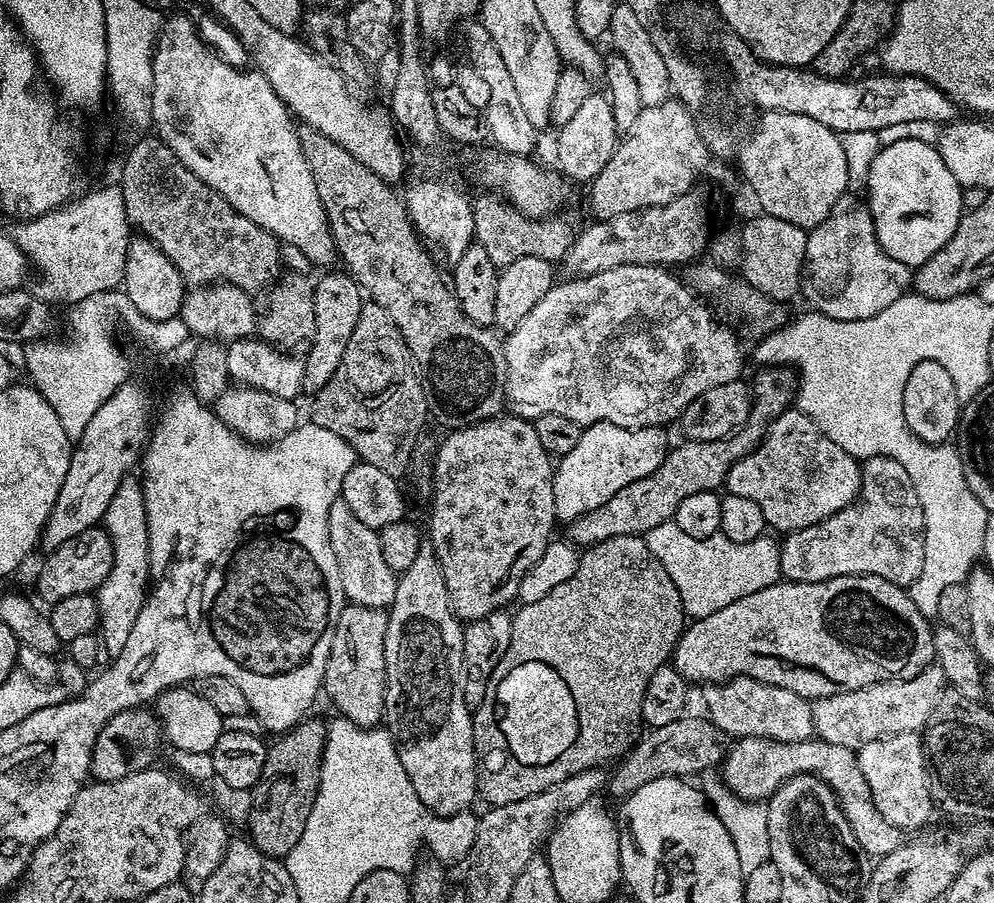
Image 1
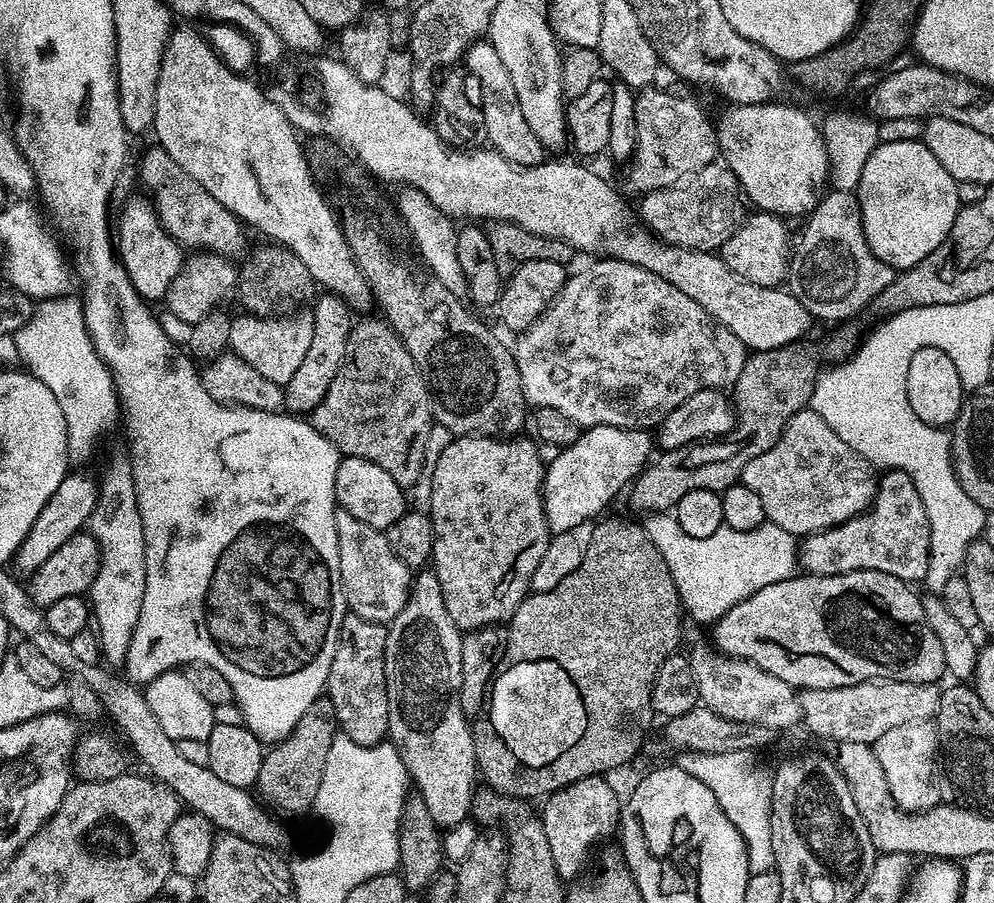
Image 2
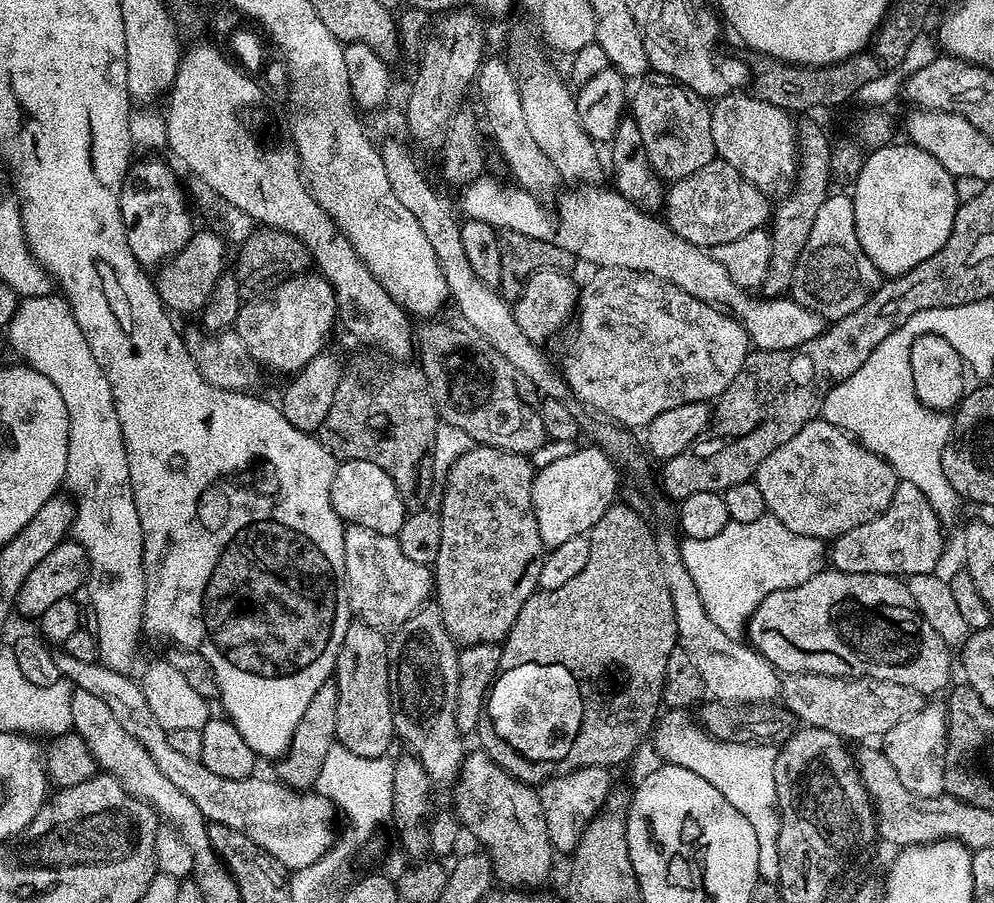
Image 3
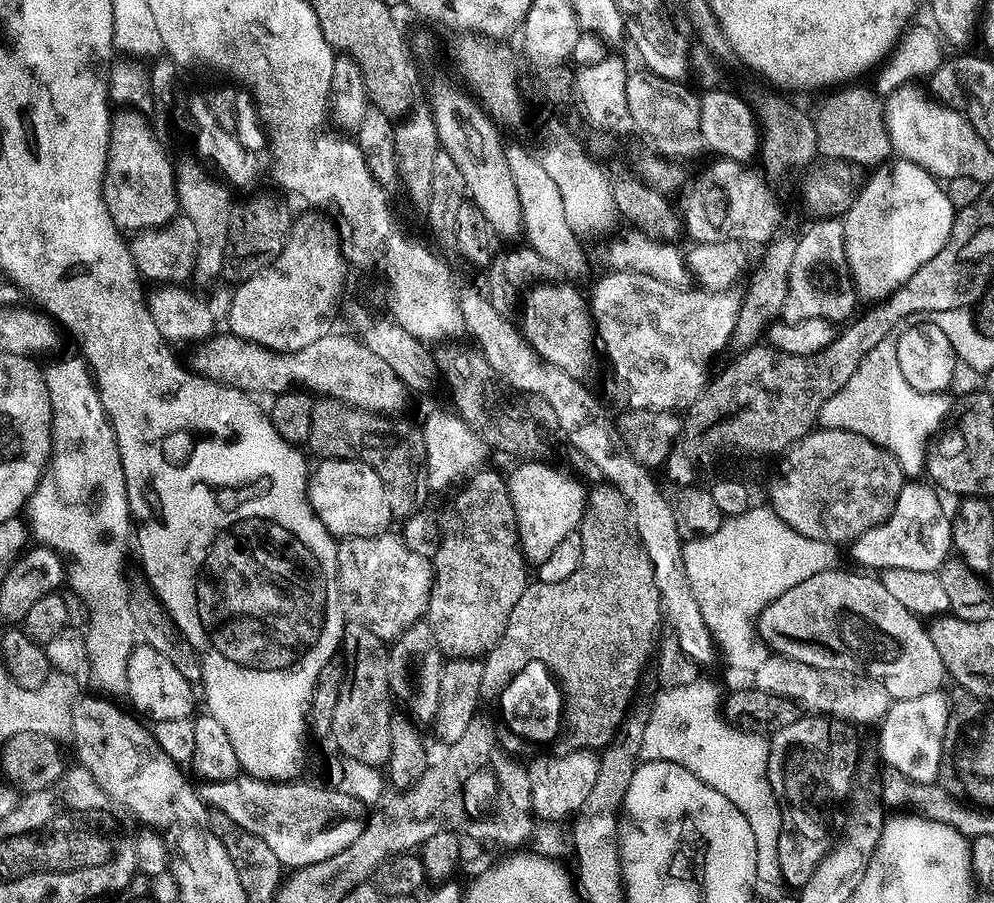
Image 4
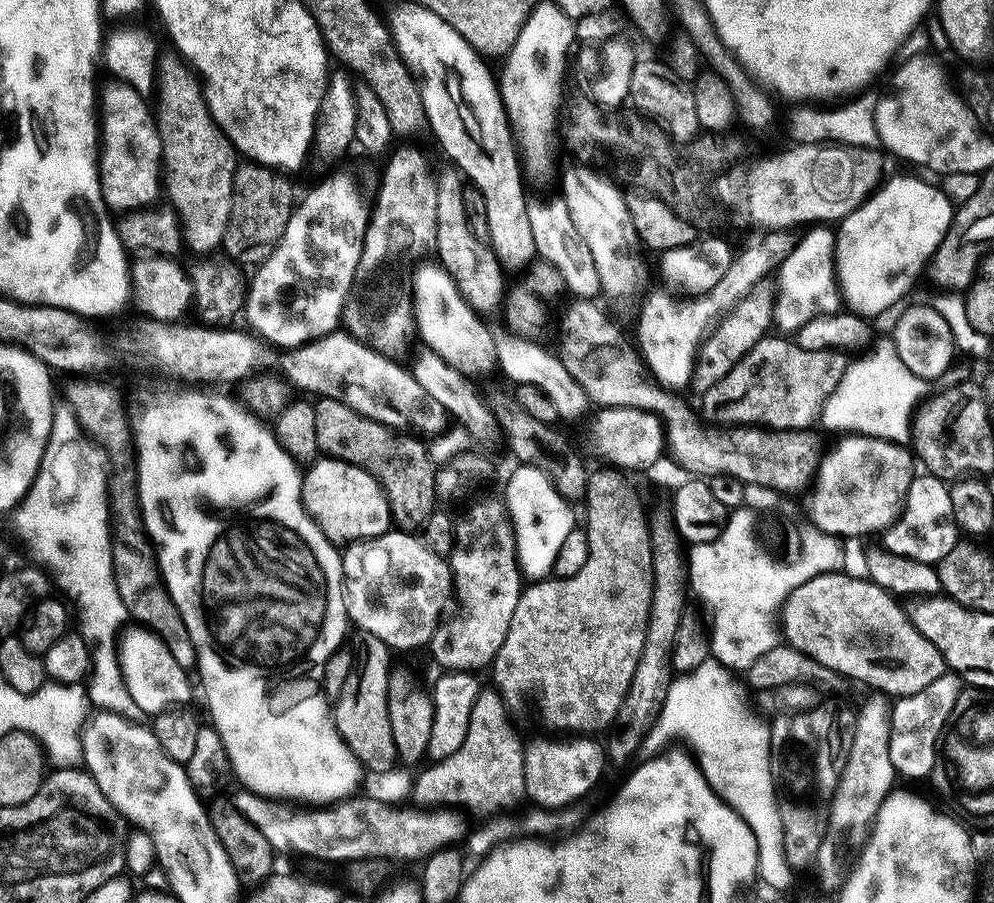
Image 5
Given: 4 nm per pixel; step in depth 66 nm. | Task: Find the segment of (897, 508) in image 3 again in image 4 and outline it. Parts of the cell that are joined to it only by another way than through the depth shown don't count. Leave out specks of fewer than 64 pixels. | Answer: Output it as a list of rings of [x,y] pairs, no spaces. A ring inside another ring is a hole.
[[[908,482],[900,489],[892,513],[881,524],[875,524],[851,541],[852,556],[864,570],[900,569],[902,571],[933,572],[949,559],[953,551],[952,525],[940,505],[937,489],[927,483]]]

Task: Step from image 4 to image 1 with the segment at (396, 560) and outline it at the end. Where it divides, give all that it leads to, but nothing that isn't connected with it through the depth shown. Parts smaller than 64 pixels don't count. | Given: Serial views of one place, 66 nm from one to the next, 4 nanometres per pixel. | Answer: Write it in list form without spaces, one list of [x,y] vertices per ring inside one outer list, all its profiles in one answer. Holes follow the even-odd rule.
[[[342,498],[333,501],[328,510],[328,529],[334,558],[338,558],[338,578],[342,578],[345,601],[360,606],[387,609],[396,593],[398,574],[390,570],[390,566],[386,566],[386,558],[382,558],[377,529],[358,522],[358,518],[354,518],[350,506],[346,506]]]

